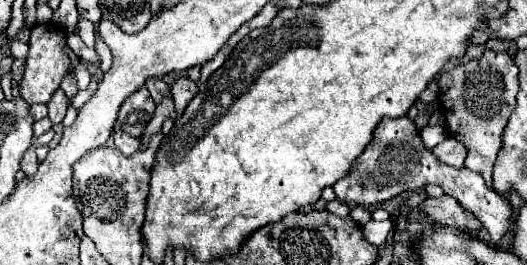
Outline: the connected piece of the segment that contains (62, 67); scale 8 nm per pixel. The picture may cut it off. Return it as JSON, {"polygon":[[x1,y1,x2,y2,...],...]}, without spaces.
{"polygon":[[38,23,30,31,28,45,30,45,30,55,26,59,26,73,24,73,24,81,20,83,20,95,30,105,48,103,52,99,52,93,60,87,60,83,70,67,70,59,62,53,62,47,66,45,64,33,54,23]]}

